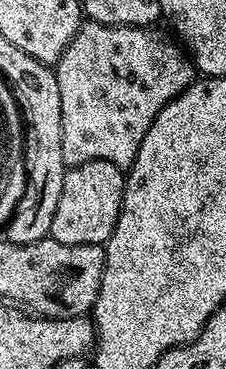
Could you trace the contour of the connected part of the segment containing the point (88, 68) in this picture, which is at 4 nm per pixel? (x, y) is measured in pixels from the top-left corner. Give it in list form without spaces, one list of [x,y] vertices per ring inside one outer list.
[[[88,21],[80,25],[65,52],[54,63],[57,88],[61,91],[61,152],[67,167],[80,166],[95,158],[103,158],[120,168],[131,167],[141,140],[145,140],[156,116],[196,81],[197,71],[184,47],[155,32],[141,26],[106,26]]]

